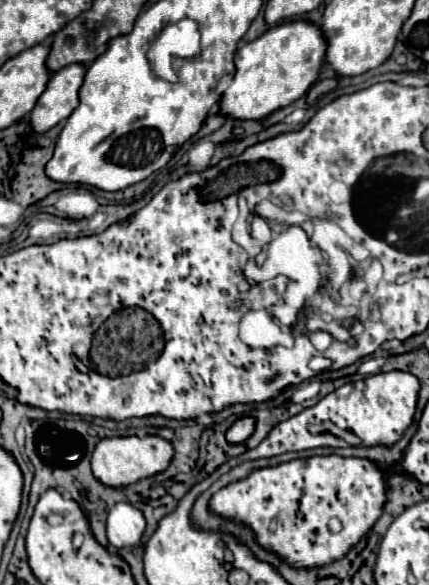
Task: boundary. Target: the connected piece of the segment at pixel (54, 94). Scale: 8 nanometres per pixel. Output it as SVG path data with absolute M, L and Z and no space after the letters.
M75 63L51 75L45 93L31 111L31 125L35 125L37 133L49 131L75 111L79 105L79 89L83 85L85 73L87 67L83 63Z

